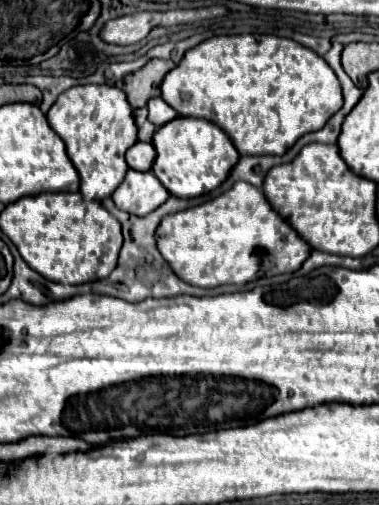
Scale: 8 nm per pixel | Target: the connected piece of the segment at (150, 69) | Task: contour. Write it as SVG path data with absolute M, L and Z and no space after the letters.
M149 60L141 70L127 74L123 90L131 108L143 108L149 98L161 96L161 82L169 70L175 68L173 60Z

